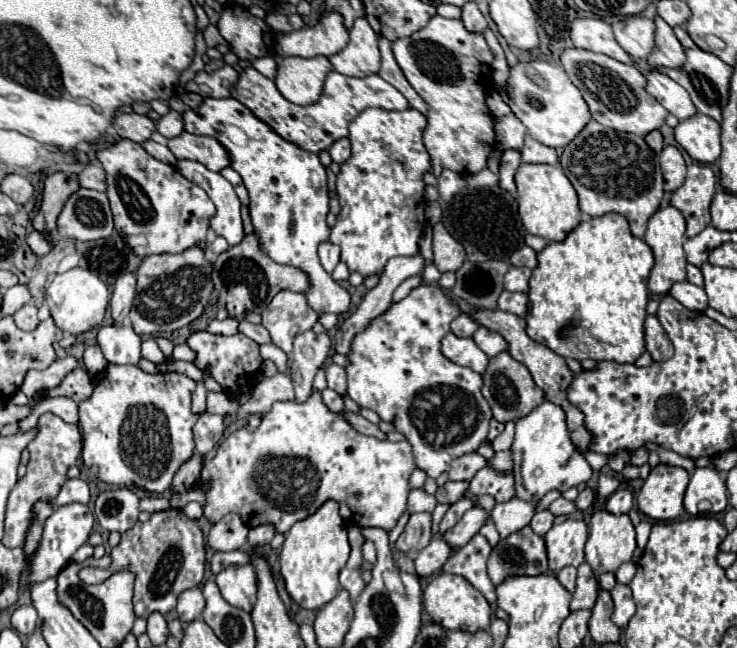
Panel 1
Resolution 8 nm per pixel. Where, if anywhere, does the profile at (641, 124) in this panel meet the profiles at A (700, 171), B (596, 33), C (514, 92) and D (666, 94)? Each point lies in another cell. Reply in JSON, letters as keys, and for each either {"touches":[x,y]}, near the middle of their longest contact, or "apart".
{"A":"apart","B":{"touches":[603,54]},"C":{"touches":[576,88]},"D":{"touches":[652,95]}}

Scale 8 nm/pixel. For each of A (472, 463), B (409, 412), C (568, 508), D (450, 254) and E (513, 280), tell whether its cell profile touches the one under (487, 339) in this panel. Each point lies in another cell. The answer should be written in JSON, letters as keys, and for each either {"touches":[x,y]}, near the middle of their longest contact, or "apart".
{"A":"apart","B":"apart","C":"apart","D":"apart","E":"apart"}

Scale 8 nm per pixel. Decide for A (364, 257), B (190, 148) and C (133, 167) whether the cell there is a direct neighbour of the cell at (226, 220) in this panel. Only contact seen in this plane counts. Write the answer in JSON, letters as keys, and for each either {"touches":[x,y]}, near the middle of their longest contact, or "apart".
{"A":"apart","B":{"touches":[199,162]},"C":{"touches":[202,190]}}

